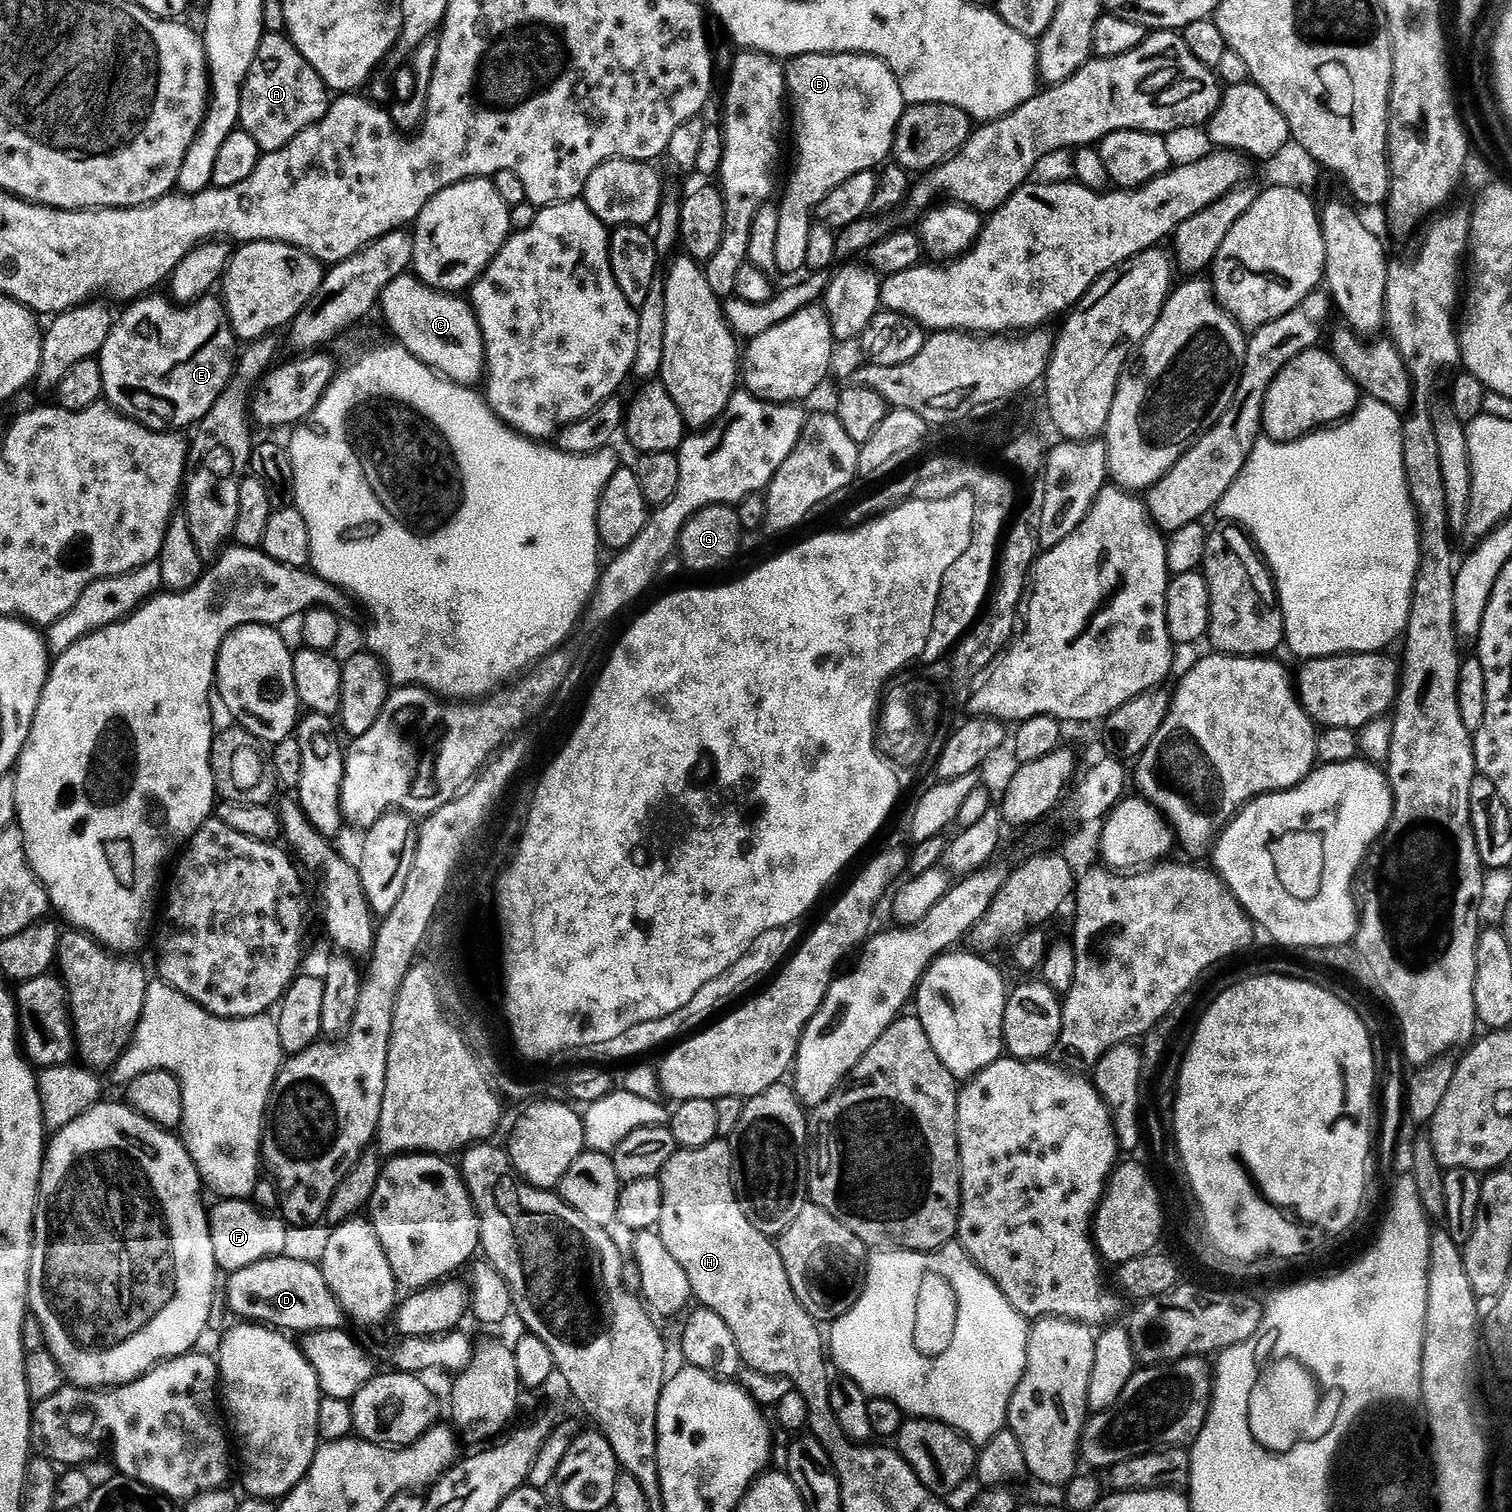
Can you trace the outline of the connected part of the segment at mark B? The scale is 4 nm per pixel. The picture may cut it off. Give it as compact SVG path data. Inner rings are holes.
M806 54L805 56L793 56L787 61L784 74L784 83L786 85L786 100L790 105L790 140L796 147L796 161L792 164L792 173L788 176L788 185L783 185L782 196L784 192L784 201L779 201L780 217L778 218L778 239L774 249L774 258L776 259L776 272L800 272L805 271L806 264L806 246L809 245L811 228L814 224L814 210L819 206L824 198L836 187L841 186L842 182L853 178L856 174L862 174L863 171L873 171L879 169L891 157L892 143L898 122L902 118L906 107L902 98L902 90L894 78L894 74L881 60L875 56L862 56L859 54Z

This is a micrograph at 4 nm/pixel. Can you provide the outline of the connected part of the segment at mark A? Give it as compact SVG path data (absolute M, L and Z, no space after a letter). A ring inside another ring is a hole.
M269 32L262 36L261 44L258 46L257 53L254 55L253 65L250 66L249 73L246 74L245 84L241 90L241 114L239 127L254 142L258 142L261 153L277 152L282 150L302 130L314 126L328 115L330 103L330 89L321 76L302 58L302 54L296 49L295 43L289 40L287 35L279 32Z

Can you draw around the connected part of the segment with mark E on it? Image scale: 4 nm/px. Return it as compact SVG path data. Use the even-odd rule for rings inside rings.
M148 294L131 301L124 313L113 323L98 359L104 383L103 399L117 412L155 432L191 429L218 402L222 390L232 380L238 357L236 332L228 320L223 299L203 295L191 304L181 306L167 295Z

